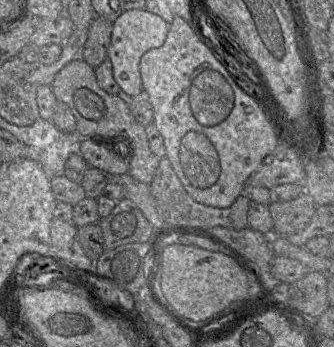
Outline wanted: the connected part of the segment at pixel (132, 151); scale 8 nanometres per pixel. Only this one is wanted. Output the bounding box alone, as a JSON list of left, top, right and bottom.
[51,59,160,185]

